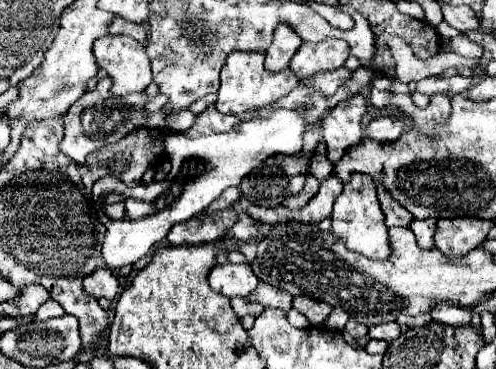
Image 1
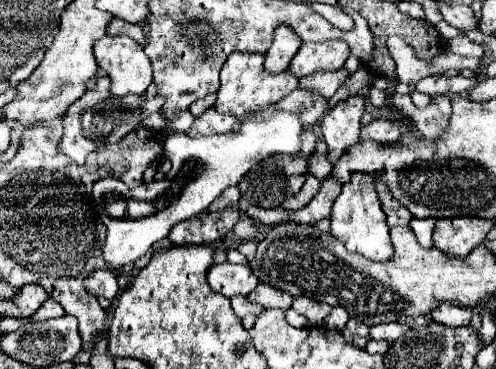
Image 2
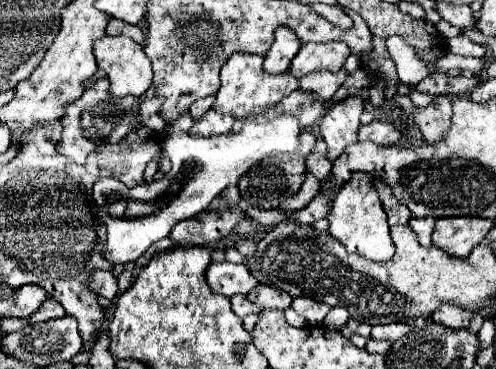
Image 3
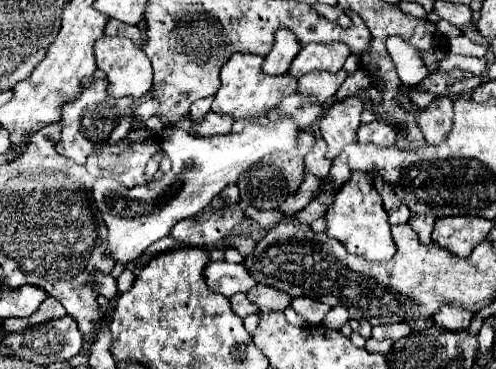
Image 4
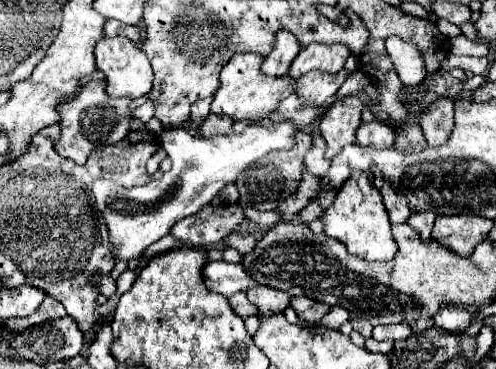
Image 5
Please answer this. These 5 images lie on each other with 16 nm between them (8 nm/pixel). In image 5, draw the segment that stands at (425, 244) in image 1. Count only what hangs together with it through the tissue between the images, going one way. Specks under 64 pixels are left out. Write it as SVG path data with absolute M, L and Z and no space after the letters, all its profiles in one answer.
M412 212L412 216L408 218L408 224L412 228L416 228L424 240L430 240L434 218L436 218L436 214L432 214L432 212L426 212L426 216L420 216L420 212Z

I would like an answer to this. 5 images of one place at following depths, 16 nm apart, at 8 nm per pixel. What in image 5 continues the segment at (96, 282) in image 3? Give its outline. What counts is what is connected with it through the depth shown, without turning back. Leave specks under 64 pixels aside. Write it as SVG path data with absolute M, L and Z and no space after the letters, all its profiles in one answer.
M98 276L98 280L100 280L100 286L98 286L100 294L110 298L116 292L116 280L112 280L112 276Z

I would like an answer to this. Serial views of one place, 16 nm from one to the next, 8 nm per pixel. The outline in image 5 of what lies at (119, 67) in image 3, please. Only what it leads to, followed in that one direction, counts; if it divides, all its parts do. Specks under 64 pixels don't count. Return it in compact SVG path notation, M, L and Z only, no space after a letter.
M118 36L118 38L102 38L96 44L96 68L106 74L106 92L108 96L126 96L126 98L140 98L146 96L152 88L154 72L148 64L148 58L144 52L132 44L130 40Z

